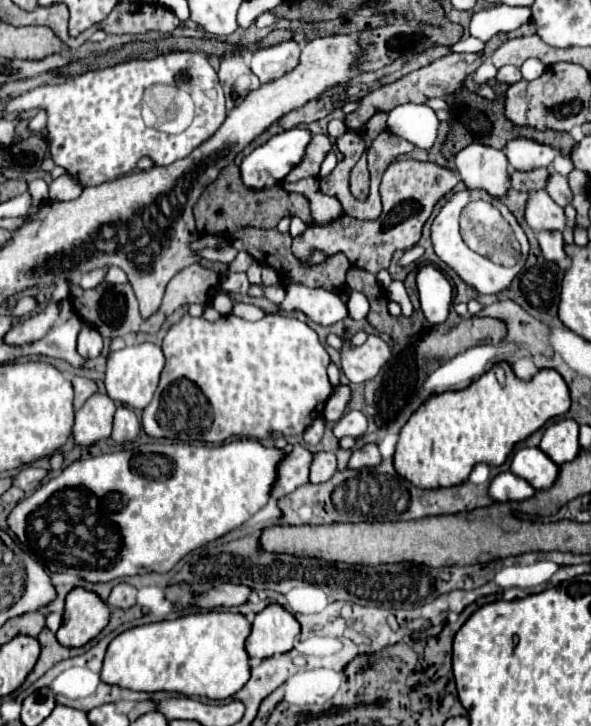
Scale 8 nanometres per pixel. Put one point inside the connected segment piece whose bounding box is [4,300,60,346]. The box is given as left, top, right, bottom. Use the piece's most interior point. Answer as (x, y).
(33, 328)

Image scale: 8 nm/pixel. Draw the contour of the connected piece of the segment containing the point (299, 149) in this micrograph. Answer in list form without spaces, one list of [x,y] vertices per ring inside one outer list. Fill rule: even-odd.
[[[292,128],[282,134],[272,136],[266,144],[256,148],[252,154],[248,154],[242,160],[240,176],[242,176],[244,186],[250,190],[264,190],[264,188],[278,186],[284,180],[284,176],[304,158],[304,150],[306,150],[306,144],[310,142],[310,138],[312,138],[312,134],[302,128]]]

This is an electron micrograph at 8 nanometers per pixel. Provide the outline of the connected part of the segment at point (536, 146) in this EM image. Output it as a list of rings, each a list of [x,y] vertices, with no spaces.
[[[516,138],[504,146],[504,154],[514,170],[534,170],[548,168],[556,156],[556,150],[536,140]]]

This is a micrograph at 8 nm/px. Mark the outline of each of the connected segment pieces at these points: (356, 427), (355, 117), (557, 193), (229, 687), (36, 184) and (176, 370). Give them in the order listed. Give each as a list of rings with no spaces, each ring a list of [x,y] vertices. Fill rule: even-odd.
[[[352,410],[348,414],[344,414],[332,428],[336,438],[344,438],[344,436],[352,436],[352,438],[360,438],[366,432],[366,416],[358,410]]]
[[[526,22],[524,26],[520,26],[518,30],[512,30],[512,32],[502,32],[502,34],[496,34],[494,38],[490,38],[486,42],[486,48],[484,52],[480,54],[450,54],[450,56],[444,56],[444,58],[438,58],[434,60],[432,64],[420,68],[420,70],[414,70],[410,74],[406,74],[404,78],[392,82],[392,84],[386,84],[386,86],[380,86],[378,90],[366,94],[362,100],[360,100],[360,106],[346,116],[346,126],[350,132],[358,132],[362,128],[362,124],[366,120],[370,120],[376,112],[388,112],[392,108],[396,108],[398,104],[406,104],[406,102],[414,102],[414,104],[424,104],[426,100],[430,98],[444,98],[452,92],[456,92],[458,88],[464,86],[464,78],[466,78],[466,68],[468,68],[468,74],[474,74],[474,70],[482,64],[480,60],[488,58],[502,42],[510,40],[510,38],[520,38],[520,36],[532,36],[536,34],[536,26],[532,22]]]
[[[554,172],[550,178],[548,178],[548,186],[546,186],[546,192],[550,194],[550,198],[558,204],[558,206],[566,206],[572,202],[572,190],[568,186],[568,180],[564,176],[560,176],[558,172]]]
[[[216,610],[136,626],[110,642],[100,676],[108,684],[130,690],[166,690],[184,696],[226,700],[250,680],[248,652],[244,648],[248,634],[250,622],[244,614]]]
[[[32,180],[30,184],[28,184],[28,190],[30,190],[30,194],[32,194],[32,212],[36,212],[38,208],[40,208],[40,202],[44,202],[44,200],[48,200],[49,198],[49,189],[48,184],[44,182],[44,180]]]
[[[186,314],[170,326],[162,342],[162,352],[166,364],[154,398],[142,414],[142,428],[152,438],[170,438],[178,442],[224,442],[232,436],[252,440],[268,440],[274,434],[296,436],[322,414],[330,396],[330,382],[326,376],[330,356],[318,340],[318,334],[296,318],[266,314],[260,322],[246,322],[234,314],[226,314],[218,322],[208,322]],[[206,406],[212,418],[210,430],[206,430]]]

